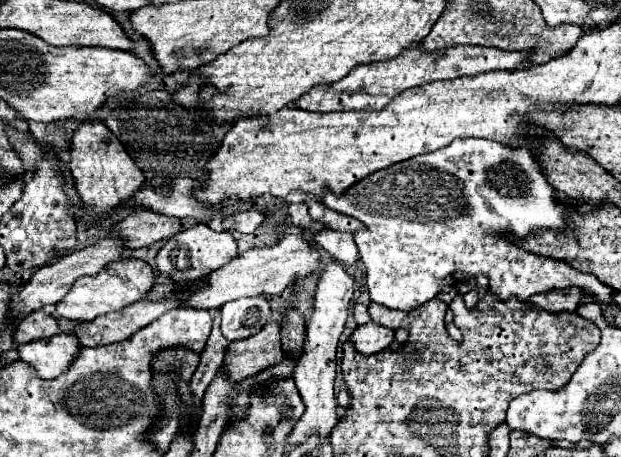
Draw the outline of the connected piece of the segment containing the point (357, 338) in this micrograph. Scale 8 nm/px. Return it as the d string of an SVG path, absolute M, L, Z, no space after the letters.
M370 321L366 325L358 325L350 339L352 339L356 351L360 351L362 355L370 355L370 353L388 349L390 343L394 341L394 331Z

